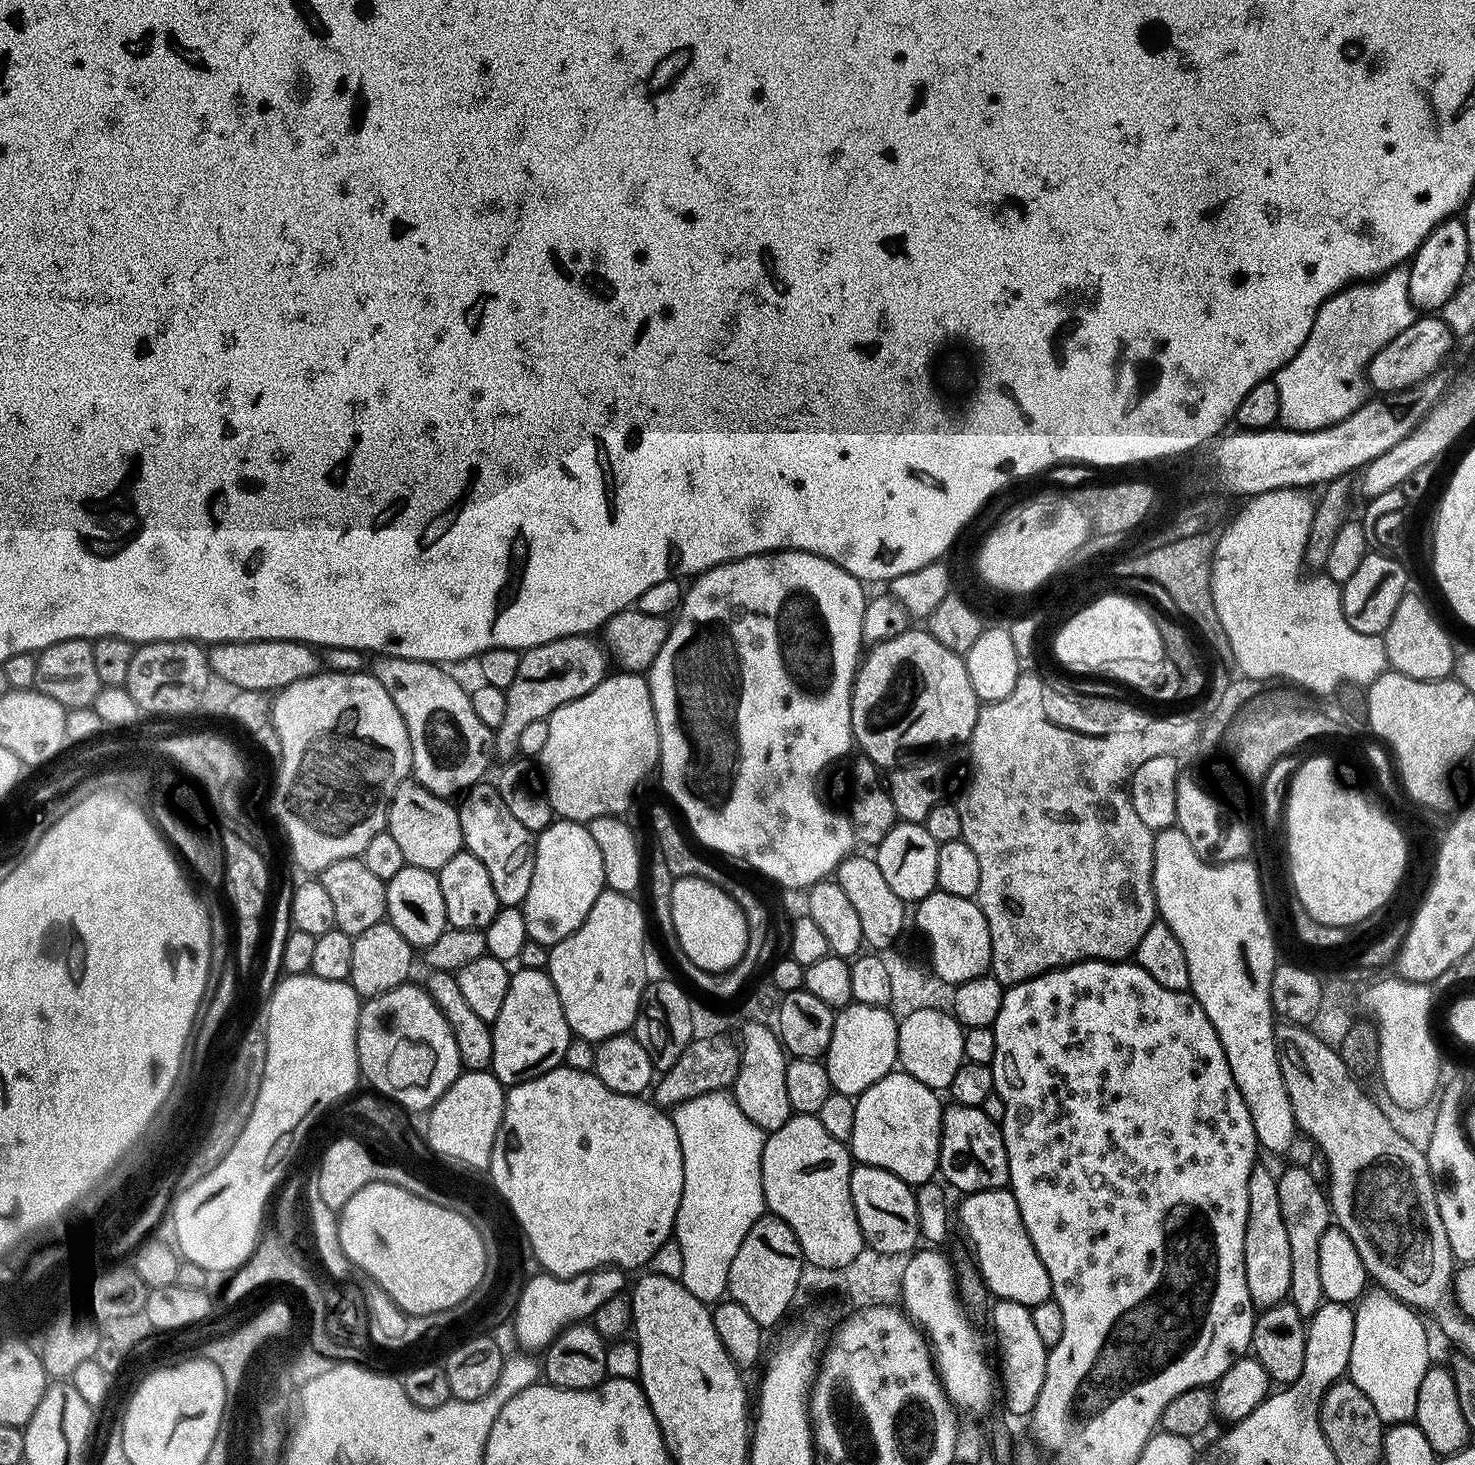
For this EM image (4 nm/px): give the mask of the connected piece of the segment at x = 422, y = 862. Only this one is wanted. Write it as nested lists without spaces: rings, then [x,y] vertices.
[[[401,784],[388,807],[386,830],[392,835],[394,842],[398,842],[405,864],[439,873],[440,868],[446,866],[450,858],[454,858],[454,854],[462,851],[464,839],[460,830],[460,814],[453,805],[451,808],[448,804],[451,803],[445,797],[434,795],[421,784]]]

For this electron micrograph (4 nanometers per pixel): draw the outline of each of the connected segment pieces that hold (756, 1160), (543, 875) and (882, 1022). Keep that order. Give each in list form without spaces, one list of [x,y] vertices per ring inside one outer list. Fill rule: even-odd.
[[[727,1091],[711,1092],[710,1094],[702,1094],[698,1098],[690,1098],[679,1104],[677,1108],[671,1109],[670,1115],[674,1126],[678,1130],[678,1138],[682,1146],[682,1162],[684,1163],[682,1202],[678,1202],[678,1214],[676,1215],[674,1229],[674,1244],[678,1249],[678,1264],[681,1264],[678,1279],[680,1283],[686,1286],[686,1290],[690,1290],[690,1294],[694,1294],[694,1298],[698,1298],[703,1304],[712,1306],[725,1299],[728,1290],[730,1262],[734,1262],[734,1254],[738,1254],[738,1246],[742,1246],[742,1238],[746,1238],[750,1226],[754,1226],[754,1222],[758,1222],[758,1218],[765,1215],[766,1212],[764,1191],[762,1190],[762,1150],[764,1149],[766,1133],[757,1124],[750,1122],[750,1118],[746,1118],[746,1114],[742,1114],[742,1110],[736,1104],[736,1097]]]
[[[555,819],[535,837],[535,864],[530,890],[521,908],[529,941],[551,948],[582,924],[606,886],[602,854],[585,823]]]
[[[853,1002],[835,1013],[833,1036],[826,1055],[833,1092],[855,1098],[897,1067],[898,1020],[888,1012],[887,1007]]]

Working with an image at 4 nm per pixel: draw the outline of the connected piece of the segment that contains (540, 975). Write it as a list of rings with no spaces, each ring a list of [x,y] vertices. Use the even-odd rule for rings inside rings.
[[[522,968],[516,969],[509,975],[506,999],[499,1010],[498,1018],[491,1025],[492,1041],[494,1042],[491,1071],[500,1084],[506,1088],[524,1081],[540,1077],[554,1068],[561,1067],[564,1062],[566,1049],[572,1039],[569,1023],[562,1011],[561,999],[554,989],[553,980],[545,969]]]

